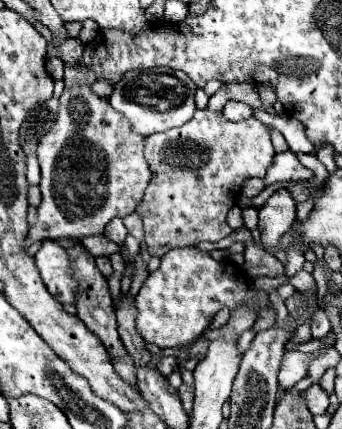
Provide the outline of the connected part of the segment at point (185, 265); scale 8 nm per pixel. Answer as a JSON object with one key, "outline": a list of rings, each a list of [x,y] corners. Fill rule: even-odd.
{"outline":[[[180,247],[162,257],[160,267],[148,275],[134,303],[138,309],[136,329],[142,339],[166,349],[196,341],[208,327],[208,321],[214,317],[214,313],[218,313],[222,307],[234,309],[242,303],[254,303],[260,311],[270,301],[266,295],[254,295],[248,289],[244,275],[240,281],[234,263],[228,265],[216,261],[208,251],[200,251],[198,247]]]}

